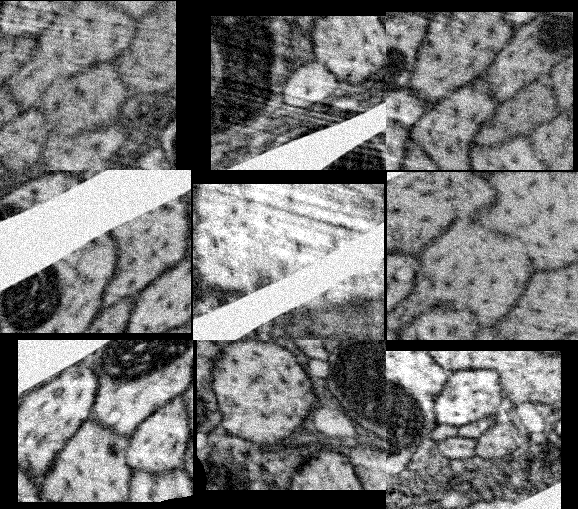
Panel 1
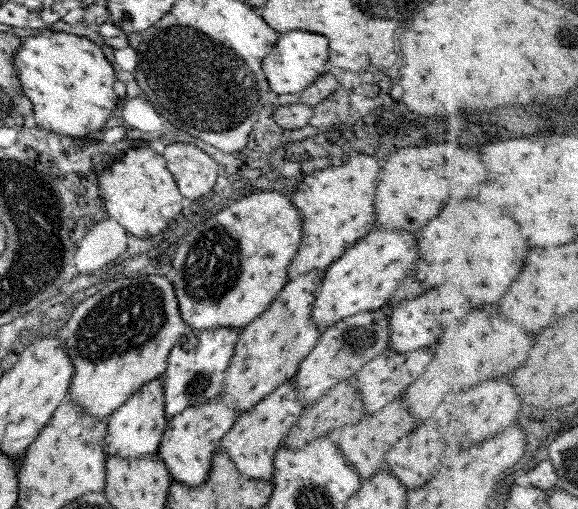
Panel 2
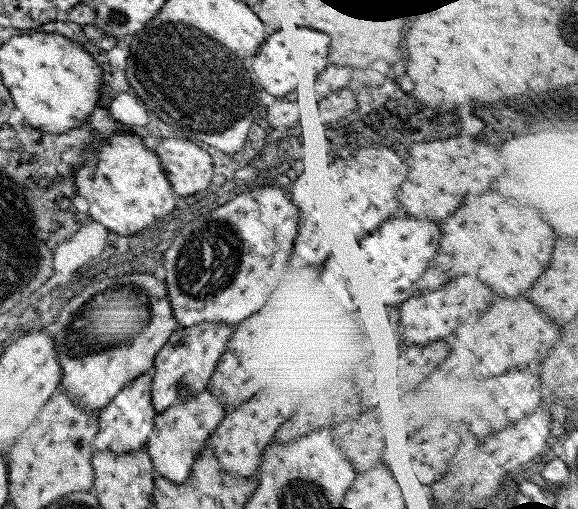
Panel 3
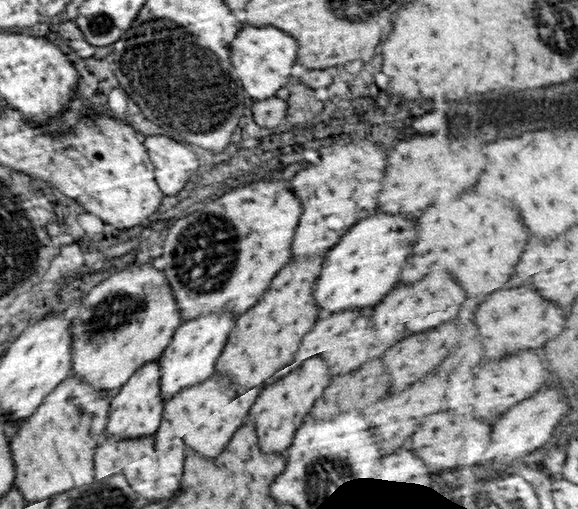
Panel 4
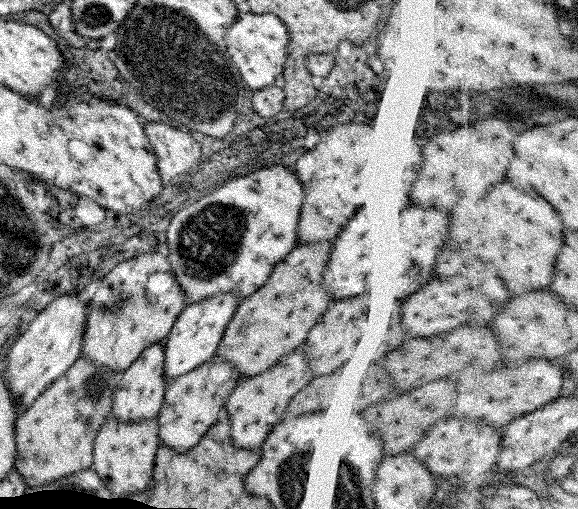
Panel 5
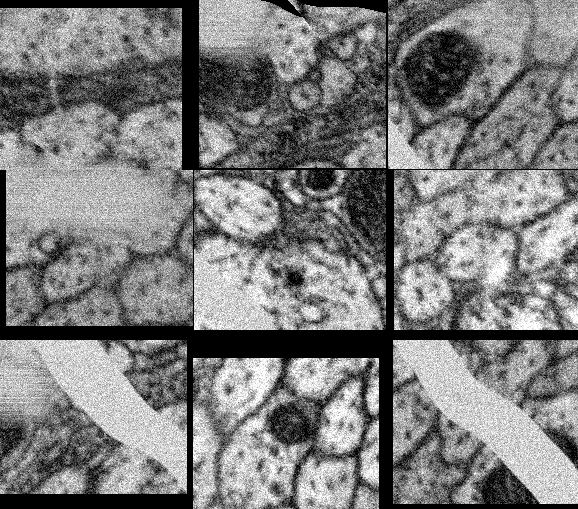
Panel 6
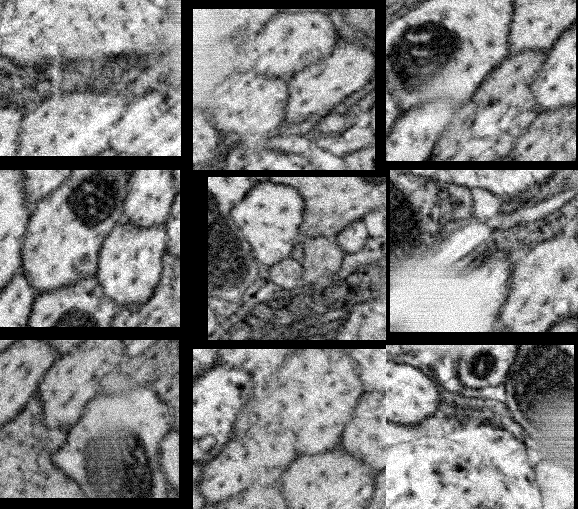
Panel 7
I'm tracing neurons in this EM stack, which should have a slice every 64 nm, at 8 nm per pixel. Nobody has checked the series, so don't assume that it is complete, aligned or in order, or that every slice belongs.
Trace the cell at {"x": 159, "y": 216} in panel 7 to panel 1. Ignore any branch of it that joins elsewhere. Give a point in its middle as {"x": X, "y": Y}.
{"x": 157, "y": 447}

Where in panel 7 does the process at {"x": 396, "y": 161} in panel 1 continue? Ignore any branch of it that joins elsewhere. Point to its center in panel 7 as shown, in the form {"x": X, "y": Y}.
{"x": 8, "y": 380}

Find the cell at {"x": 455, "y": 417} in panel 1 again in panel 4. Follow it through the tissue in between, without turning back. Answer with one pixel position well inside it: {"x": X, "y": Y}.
{"x": 262, "y": 56}

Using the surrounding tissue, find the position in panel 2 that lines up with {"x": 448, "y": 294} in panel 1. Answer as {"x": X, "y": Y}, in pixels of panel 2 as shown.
{"x": 441, "y": 281}

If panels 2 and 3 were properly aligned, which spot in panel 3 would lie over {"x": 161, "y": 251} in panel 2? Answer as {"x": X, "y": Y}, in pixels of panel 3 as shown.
{"x": 151, "y": 253}

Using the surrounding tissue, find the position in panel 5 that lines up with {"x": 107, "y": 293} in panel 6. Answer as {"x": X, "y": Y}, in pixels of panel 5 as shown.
{"x": 486, "y": 325}

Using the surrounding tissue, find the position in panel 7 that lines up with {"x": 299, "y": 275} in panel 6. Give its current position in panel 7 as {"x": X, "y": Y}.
{"x": 464, "y": 464}

